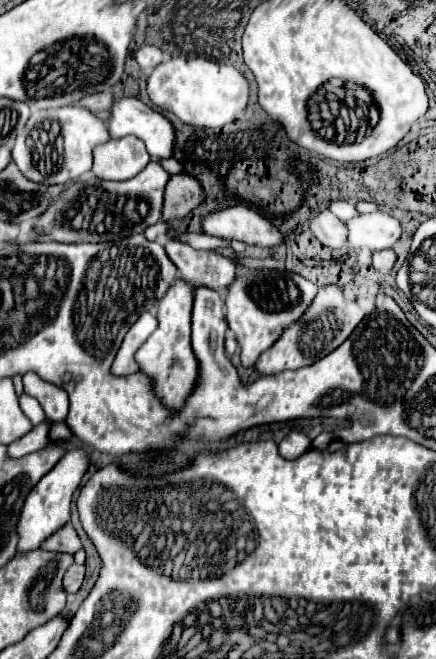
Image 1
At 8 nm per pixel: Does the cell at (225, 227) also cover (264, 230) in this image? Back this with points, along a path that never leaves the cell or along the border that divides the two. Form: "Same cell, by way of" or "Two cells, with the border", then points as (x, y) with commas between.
Same cell, by way of (244, 228)

